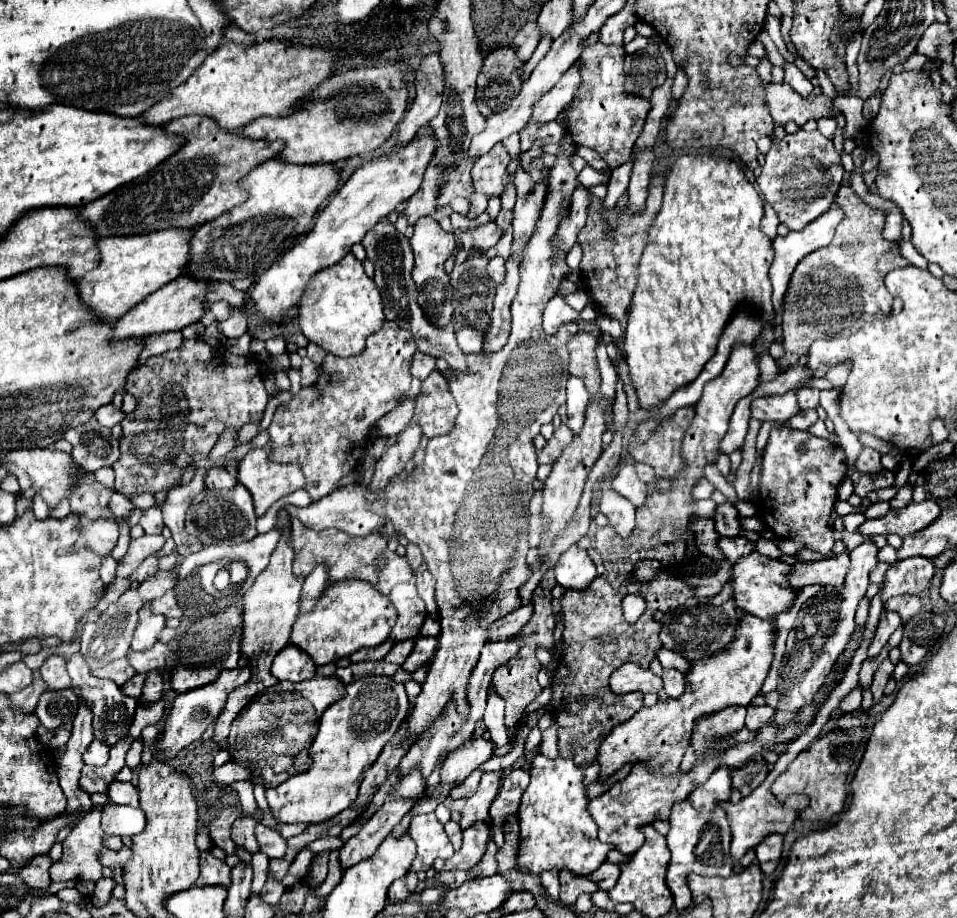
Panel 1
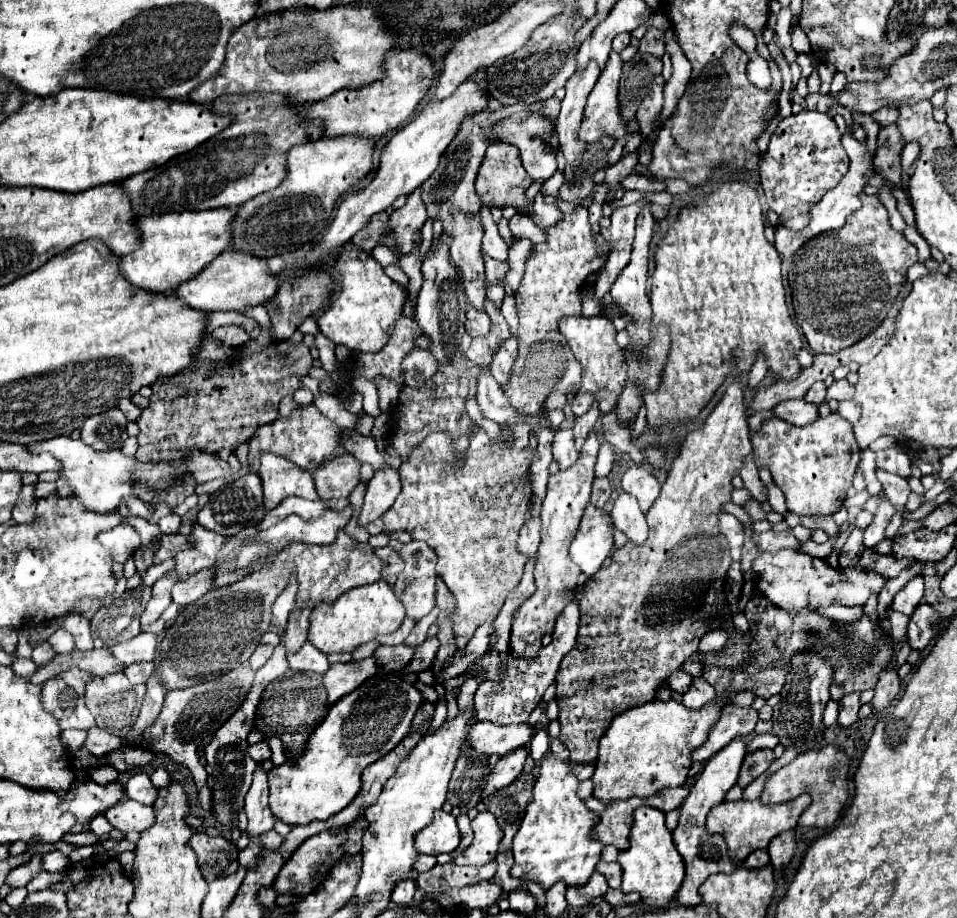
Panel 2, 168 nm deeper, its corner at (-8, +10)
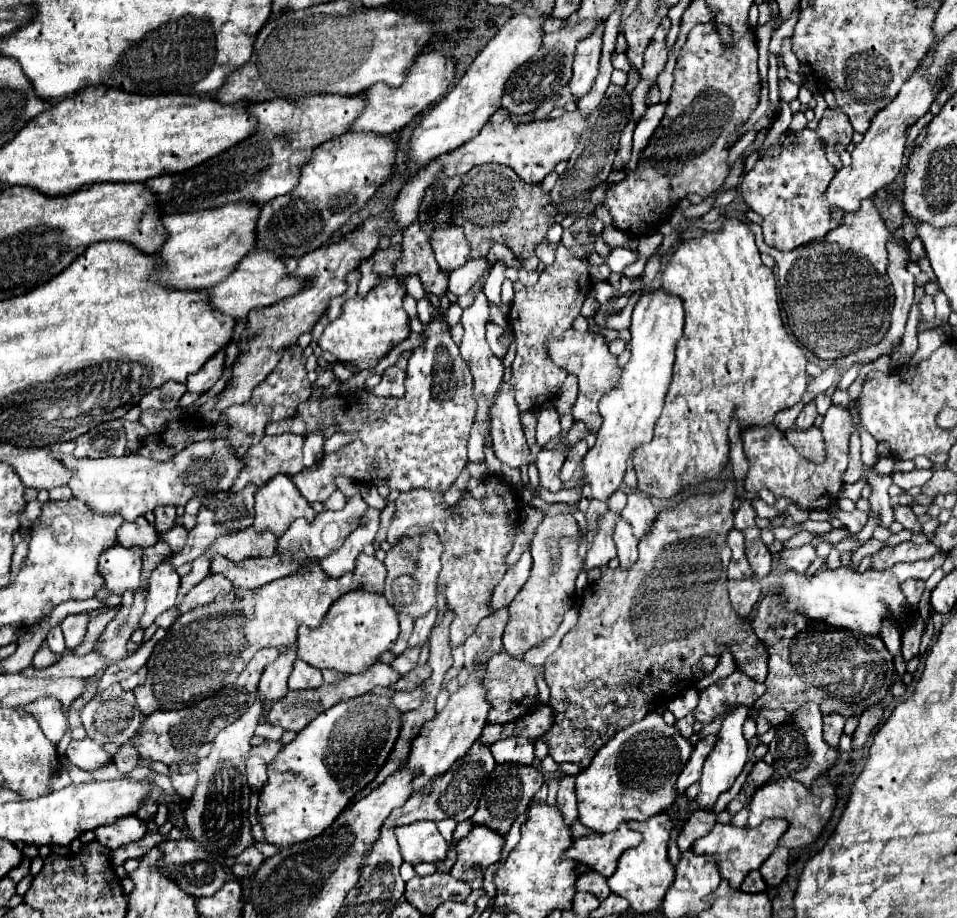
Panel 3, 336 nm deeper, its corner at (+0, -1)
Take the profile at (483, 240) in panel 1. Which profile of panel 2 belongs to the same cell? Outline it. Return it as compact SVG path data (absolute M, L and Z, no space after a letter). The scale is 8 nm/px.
M516 213L510 219L510 231L514 233L514 237L520 237L520 239L524 237L524 239L530 239L532 243L544 243L546 241L546 229L538 227L530 217L520 215L520 213Z

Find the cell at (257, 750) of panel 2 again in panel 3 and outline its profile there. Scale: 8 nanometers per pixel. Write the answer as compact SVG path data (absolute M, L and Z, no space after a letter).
M264 742L264 744L260 744L260 746L254 746L252 750L250 750L250 756L260 756L266 764L270 764L274 758L276 758L276 754L280 752L280 748L282 748L282 744L280 742Z

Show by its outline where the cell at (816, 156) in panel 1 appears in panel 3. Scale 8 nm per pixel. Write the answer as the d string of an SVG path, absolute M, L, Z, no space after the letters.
M804 130L798 142L788 138L788 144L766 150L756 166L744 174L740 192L744 202L764 218L762 230L768 246L788 252L830 232L830 208L824 192L834 174L836 170L826 160L824 142L810 130Z

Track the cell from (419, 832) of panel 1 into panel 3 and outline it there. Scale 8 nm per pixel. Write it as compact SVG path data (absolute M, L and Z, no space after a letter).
M430 820L414 822L410 826L400 826L396 828L396 836L404 862L410 862L412 866L422 862L444 860L450 846L438 832L436 824Z

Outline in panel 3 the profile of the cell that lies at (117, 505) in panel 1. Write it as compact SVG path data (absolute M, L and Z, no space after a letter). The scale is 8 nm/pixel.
M124 522L118 530L118 542L122 546L154 546L158 542L156 532L148 524L148 528L130 528L130 522Z

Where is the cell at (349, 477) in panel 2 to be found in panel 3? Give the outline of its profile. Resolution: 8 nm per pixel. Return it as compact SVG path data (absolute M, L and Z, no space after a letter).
M436 312L428 324L422 328L422 342L412 350L408 360L408 376L406 376L406 394L402 398L378 398L368 394L364 400L366 406L358 406L360 400L356 396L334 396L326 400L306 400L298 406L298 416L306 422L308 432L316 428L328 428L330 424L338 424L340 430L358 430L360 436L356 442L344 446L334 454L326 454L322 462L302 470L294 482L302 496L312 502L326 502L326 498L338 490L336 478L348 476L356 482L368 482L374 486L386 484L388 488L396 488L400 492L412 488L426 488L426 490L448 490L458 474L462 472L468 456L466 444L474 424L476 414L476 400L472 396L472 374L468 364L462 360L458 346L452 340L450 326L446 322L446 312Z

